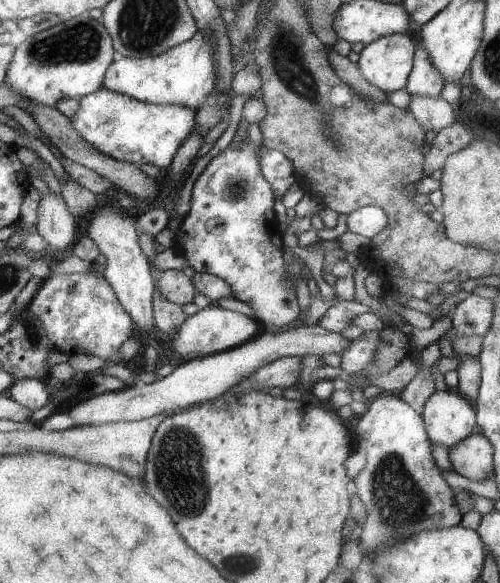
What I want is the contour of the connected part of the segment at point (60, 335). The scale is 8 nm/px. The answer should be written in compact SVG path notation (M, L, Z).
M96 273L52 274L42 281L28 308L44 323L52 349L68 356L93 354L101 358L106 367L124 362L116 354L120 346L136 334L135 322L114 287L106 277Z

